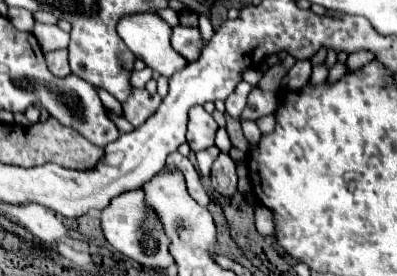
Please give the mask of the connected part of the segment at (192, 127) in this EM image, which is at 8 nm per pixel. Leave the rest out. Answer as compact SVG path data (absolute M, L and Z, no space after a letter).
M193 106L189 110L189 130L187 130L187 142L191 144L193 152L213 146L217 128L219 128L217 122L213 120L211 114L205 112L203 106Z

